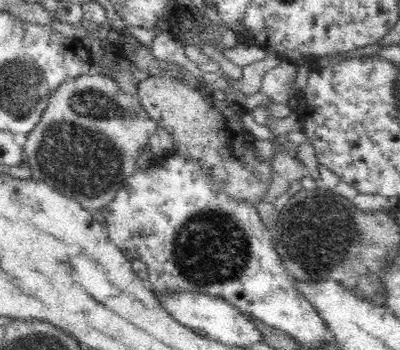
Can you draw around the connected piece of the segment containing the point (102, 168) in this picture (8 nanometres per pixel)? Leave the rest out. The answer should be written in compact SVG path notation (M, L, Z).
M82 74L62 82L49 98L40 122L27 134L24 158L32 170L32 180L46 182L56 192L77 200L86 210L101 210L114 200L126 178L137 172L140 150L148 144L157 127L157 122L153 122L142 107L137 92L134 96L125 93L112 77L106 75Z

